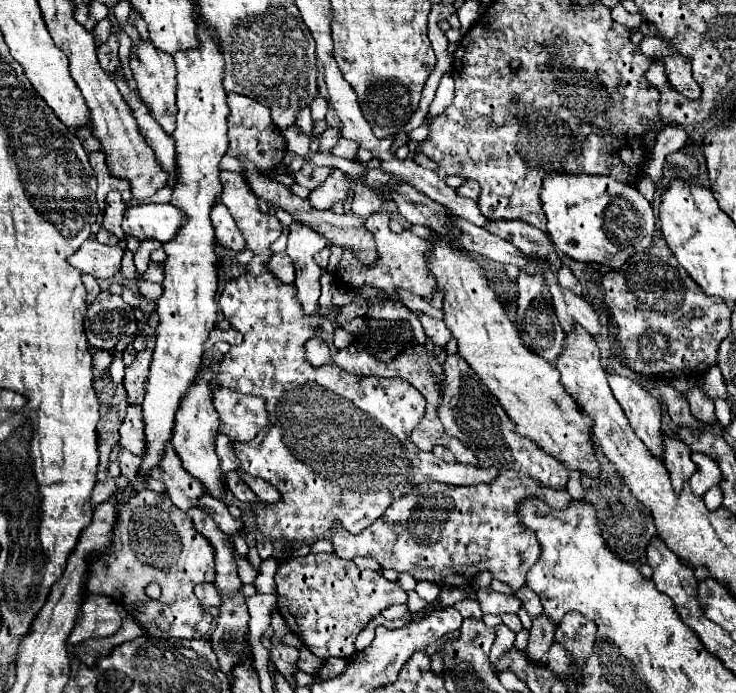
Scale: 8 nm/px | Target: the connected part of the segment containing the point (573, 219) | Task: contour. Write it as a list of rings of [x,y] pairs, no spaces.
[[[550,171],[544,177],[540,199],[548,219],[548,235],[552,243],[576,261],[620,269],[628,257],[652,245],[656,227],[652,205],[634,185],[620,183],[604,175]]]

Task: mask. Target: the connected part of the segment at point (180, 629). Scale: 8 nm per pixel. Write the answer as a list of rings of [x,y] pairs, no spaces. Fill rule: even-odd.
[[[142,489],[122,505],[114,545],[94,561],[88,591],[114,599],[152,637],[204,637],[212,629],[212,615],[196,599],[194,587],[202,581],[214,581],[214,557],[212,543],[194,529],[192,519],[182,509],[172,505],[164,493]],[[150,583],[162,587],[162,599],[154,601],[146,595]]]

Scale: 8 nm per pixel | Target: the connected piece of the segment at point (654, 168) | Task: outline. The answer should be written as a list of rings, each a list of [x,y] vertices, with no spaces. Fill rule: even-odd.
[[[666,125],[658,137],[656,137],[656,147],[654,147],[654,161],[650,165],[646,165],[646,173],[652,177],[654,183],[660,181],[662,177],[662,167],[664,167],[664,159],[668,153],[674,153],[678,149],[684,147],[688,139],[686,129],[680,129],[678,125]]]

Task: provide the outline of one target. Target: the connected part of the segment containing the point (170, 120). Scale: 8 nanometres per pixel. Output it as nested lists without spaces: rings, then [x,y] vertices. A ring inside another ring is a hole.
[[[138,37],[138,43],[130,51],[130,69],[134,75],[136,87],[140,91],[140,97],[152,109],[152,115],[156,117],[160,127],[168,135],[172,135],[174,125],[176,125],[176,113],[178,113],[176,109],[176,65],[172,61],[172,55],[156,49],[150,39]]]

